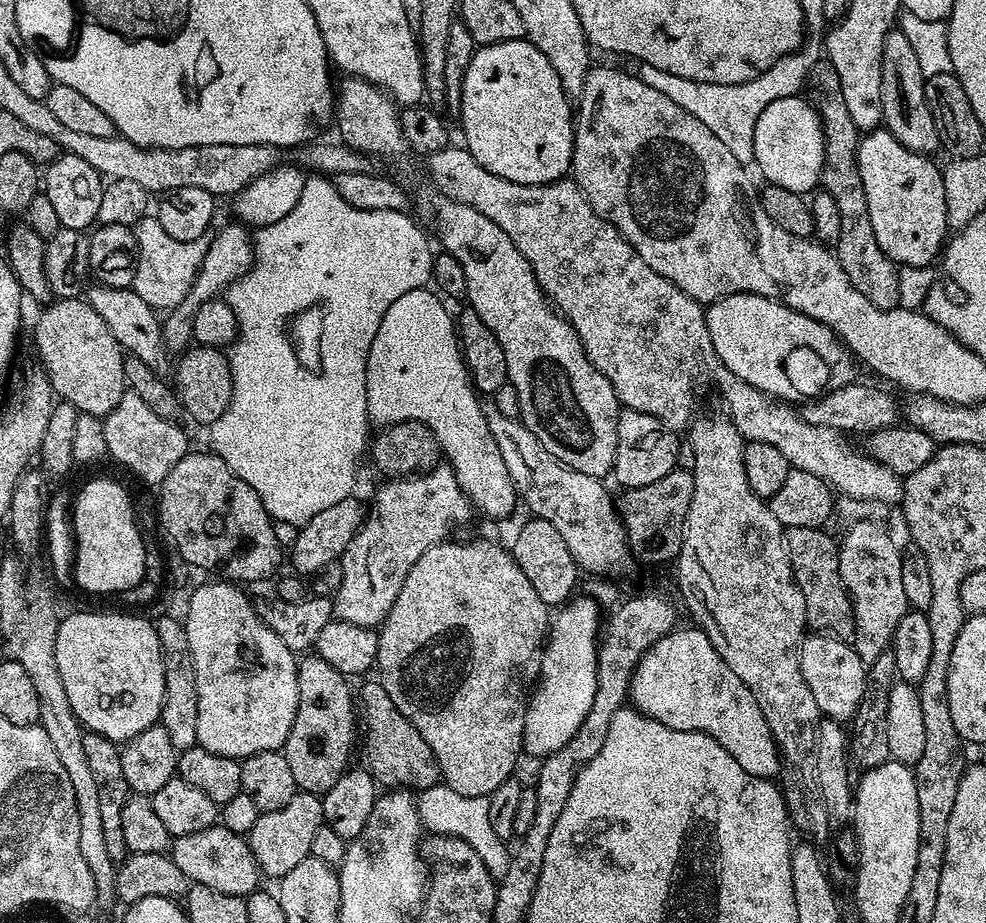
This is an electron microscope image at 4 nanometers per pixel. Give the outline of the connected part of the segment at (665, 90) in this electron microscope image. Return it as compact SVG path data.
M812 38L805 39L803 45L783 56L774 66L770 66L765 72L759 73L756 79L746 80L742 84L711 84L710 82L694 82L690 78L678 78L678 74L670 74L666 70L658 70L658 66L640 64L638 75L646 86L658 90L670 102L678 102L682 110L694 114L698 122L703 122L718 139L725 144L726 150L738 158L738 162L745 166L751 165L755 158L754 130L762 110L770 103L780 98L790 98L801 95L802 89L808 83L808 75L816 60L821 59L822 48Z

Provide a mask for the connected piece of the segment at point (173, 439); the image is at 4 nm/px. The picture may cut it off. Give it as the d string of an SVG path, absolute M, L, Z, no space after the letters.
M130 390L118 398L118 406L114 406L114 410L103 417L103 422L108 456L152 486L160 485L166 474L170 474L170 470L174 470L174 466L178 466L181 458L190 451L183 427L172 424L166 418L158 418L158 414L154 414L154 410L150 410L150 406L146 406L146 402L142 402L142 398Z

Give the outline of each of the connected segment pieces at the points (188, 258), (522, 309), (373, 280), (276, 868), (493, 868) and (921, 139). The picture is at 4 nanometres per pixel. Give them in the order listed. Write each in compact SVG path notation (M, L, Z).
M155 218L136 220L134 231L140 257L132 288L152 308L173 310L183 299L186 299L188 291L191 290L191 286L203 266L203 259L206 258L209 246L209 237L205 235L190 242L178 242L178 238L170 238L170 234L166 234L166 230L162 230L159 220Z
M455 202L441 205L436 212L436 224L440 227L443 251L458 258L466 274L467 307L473 308L478 318L494 330L494 338L498 338L502 354L506 354L508 383L518 390L520 419L532 431L534 438L538 438L538 442L554 454L554 458L582 474L607 477L616 457L618 418L622 407L620 399L614 394L614 386L610 386L606 374L592 365L570 322L546 299L534 270L530 270L530 262L526 262L518 246L510 242L510 234L506 234L502 226L494 226L490 218L478 214L478 210L470 206Z
M309 175L304 181L301 197L298 199L298 204L294 206L294 210L291 210L290 214L279 219L278 222L261 227L259 231L255 233L254 259L251 267L243 276L233 281L226 288L226 301L230 309L234 312L234 318L237 320L239 332L236 333L235 341L227 353L230 374L232 375L232 397L230 398L230 406L226 406L226 410L222 414L222 418L218 418L218 422L210 425L210 432L212 432L212 444L210 444L210 448L211 451L222 458L222 462L226 462L226 466L230 466L230 470L234 470L234 474L238 474L238 478L242 478L242 482L246 482L246 486L250 486L255 490L258 498L262 498L262 506L266 506L266 510L272 515L273 521L279 522L281 525L284 523L303 526L306 522L310 522L310 518L314 518L314 514L318 514L322 510L327 510L327 508L334 506L337 502L342 502L347 496L353 495L354 489L352 489L352 487L356 484L356 459L359 458L360 451L362 451L363 448L365 451L366 445L370 440L370 432L368 436L370 421L368 418L368 399L366 398L366 374L368 373L368 355L370 354L370 346L374 342L374 334L378 334L378 326L382 326L382 318L386 314L386 310L390 310L390 306L394 306L394 302L398 302L398 298L402 298L402 294L410 294L410 290L428 288L432 280L432 261L434 259L432 244L428 241L427 234L424 233L409 216L407 211L395 212L394 210L356 209L350 202L346 202L346 199L342 198L335 188L333 181L329 179L327 175Z
M297 791L296 796L282 806L282 810L259 813L246 839L261 873L265 877L279 878L290 874L290 870L298 866L302 858L312 854L314 834L318 834L322 827L325 827L323 799L314 792Z
M443 782L419 789L416 799L416 809L420 812L421 825L429 833L441 836L459 836L470 846L474 846L474 854L486 862L490 874L494 877L501 877L510 870L512 852L509 845L494 829L490 827L490 806L487 796L467 796L458 794L458 790L450 790L450 786Z
M899 30L888 32L882 46L883 127L894 138L898 138L902 146L921 154L932 154L935 148L941 147L941 143L934 114L930 114L930 106L926 102L925 79L906 34Z

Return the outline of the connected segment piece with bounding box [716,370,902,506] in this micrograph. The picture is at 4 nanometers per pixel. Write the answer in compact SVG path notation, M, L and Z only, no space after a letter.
M717 371L716 380L720 383L720 392L728 403L727 415L732 425L740 432L745 441L770 442L770 446L778 446L782 454L786 454L789 465L798 470L806 470L818 478L822 478L833 489L839 490L845 497L859 500L879 502L881 505L899 505L902 500L902 480L895 472L891 472L885 464L878 463L867 451L855 452L844 445L845 437L832 428L819 428L807 424L803 415L791 412L785 403L773 403L765 393L754 386L739 380L734 373Z

